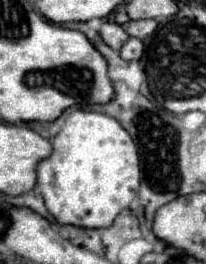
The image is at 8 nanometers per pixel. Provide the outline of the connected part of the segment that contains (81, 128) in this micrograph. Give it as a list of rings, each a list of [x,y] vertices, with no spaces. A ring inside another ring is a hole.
[[[74,111],[66,117],[66,125],[62,131],[52,139],[52,155],[38,163],[38,189],[42,181],[42,197],[46,209],[60,225],[74,225],[80,229],[102,229],[110,227],[114,219],[130,207],[138,193],[140,185],[140,167],[138,167],[138,153],[132,137],[122,129],[122,125],[104,115],[94,111]]]

